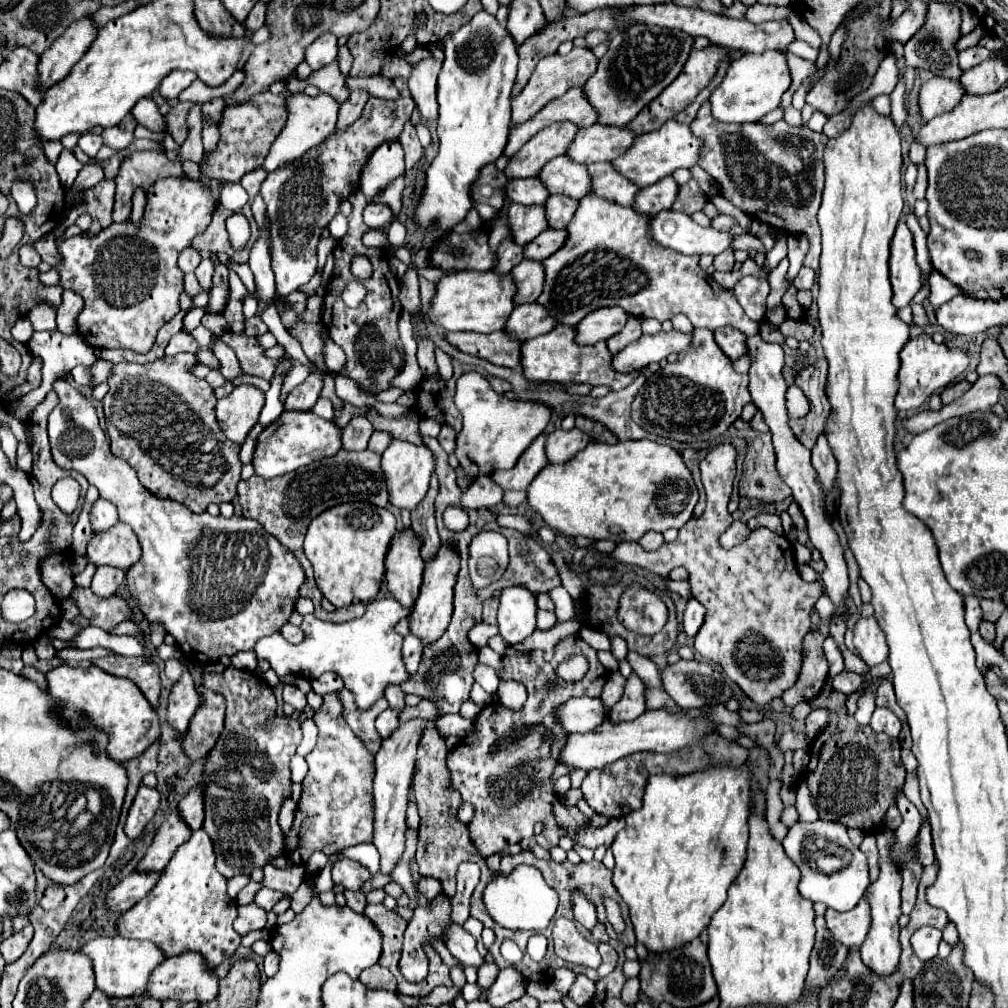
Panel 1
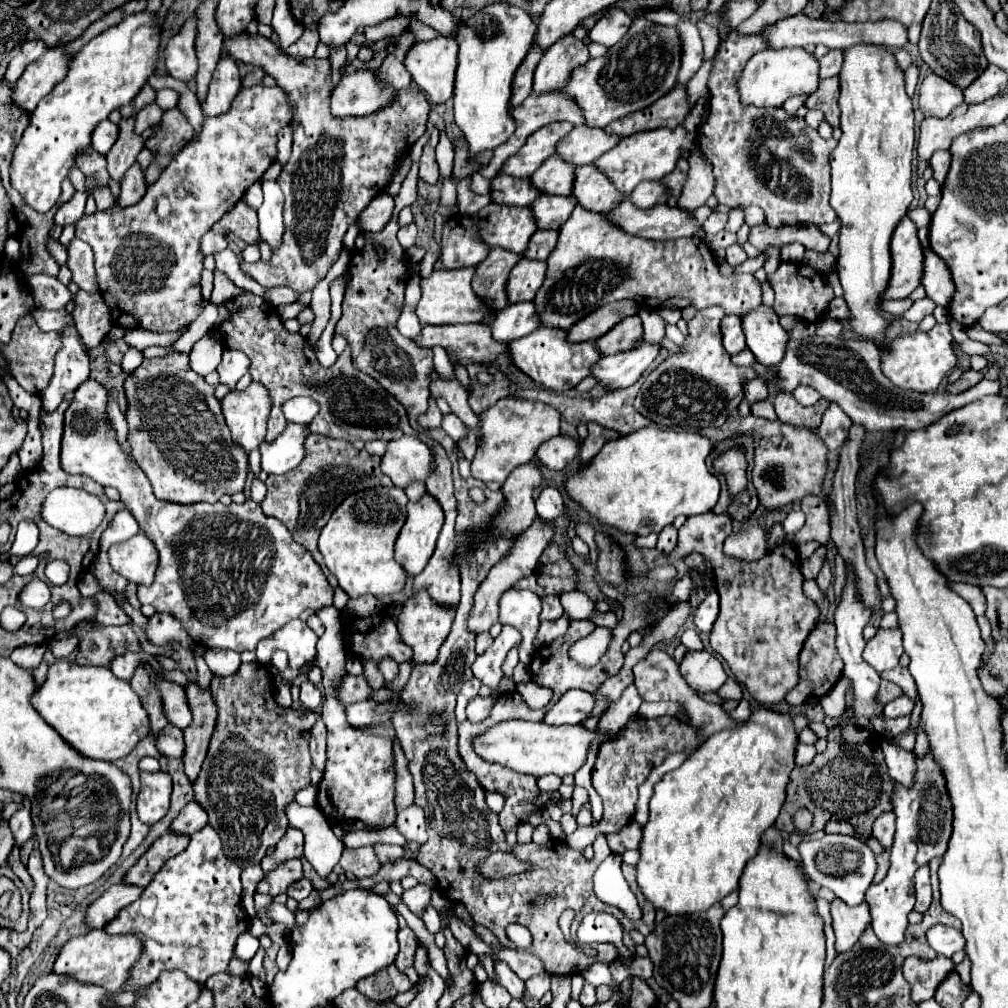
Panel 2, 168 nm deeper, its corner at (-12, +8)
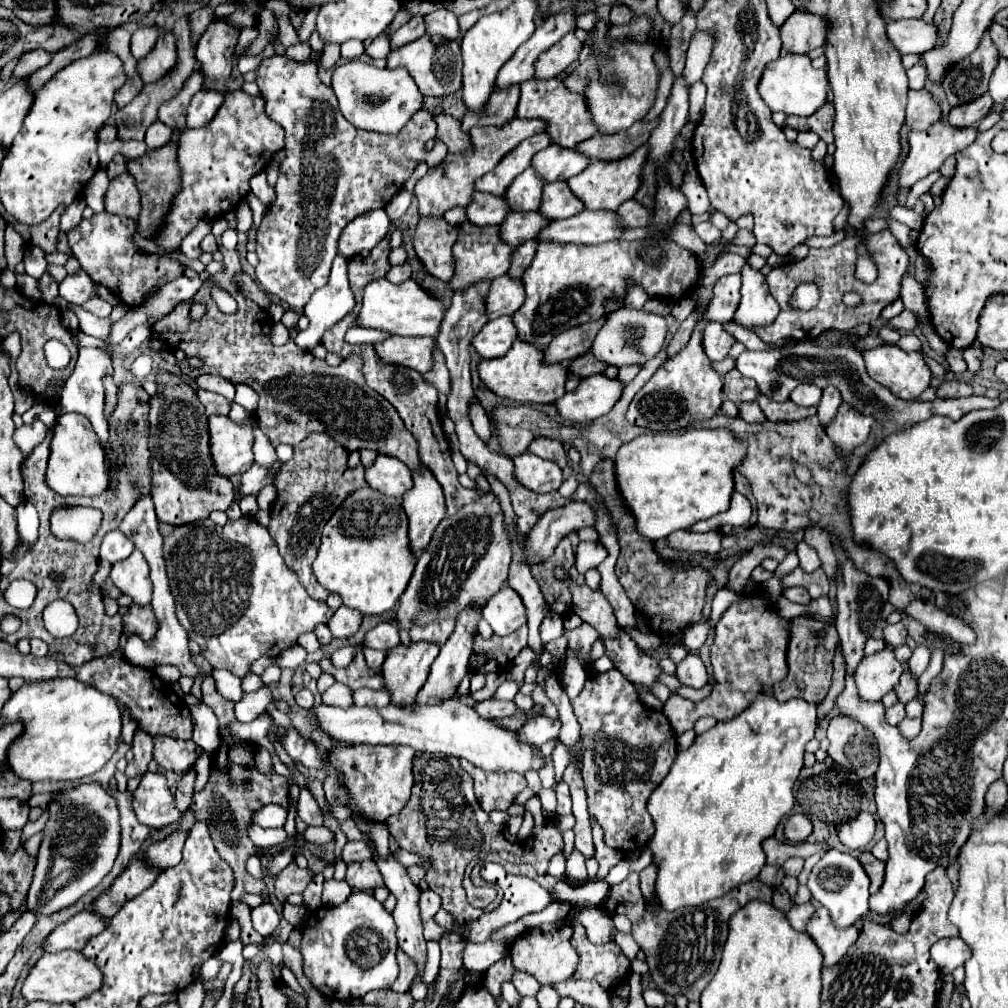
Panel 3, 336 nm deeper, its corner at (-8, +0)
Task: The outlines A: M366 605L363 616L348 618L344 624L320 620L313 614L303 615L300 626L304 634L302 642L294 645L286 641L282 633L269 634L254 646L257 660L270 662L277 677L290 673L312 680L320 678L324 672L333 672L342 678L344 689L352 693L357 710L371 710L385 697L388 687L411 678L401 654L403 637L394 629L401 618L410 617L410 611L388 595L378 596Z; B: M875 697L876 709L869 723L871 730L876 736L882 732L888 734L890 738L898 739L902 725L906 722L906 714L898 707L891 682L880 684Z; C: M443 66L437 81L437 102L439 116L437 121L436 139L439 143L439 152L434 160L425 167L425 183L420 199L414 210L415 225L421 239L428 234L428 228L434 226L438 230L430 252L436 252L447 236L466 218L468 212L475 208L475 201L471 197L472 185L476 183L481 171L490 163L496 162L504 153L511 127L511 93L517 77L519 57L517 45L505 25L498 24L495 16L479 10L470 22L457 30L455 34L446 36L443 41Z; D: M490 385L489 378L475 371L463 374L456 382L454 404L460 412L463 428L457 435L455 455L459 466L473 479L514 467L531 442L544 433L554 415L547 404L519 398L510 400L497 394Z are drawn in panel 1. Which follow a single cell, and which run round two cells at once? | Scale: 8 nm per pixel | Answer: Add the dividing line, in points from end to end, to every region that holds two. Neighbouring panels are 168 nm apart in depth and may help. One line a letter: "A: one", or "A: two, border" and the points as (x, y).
A: one
B: two, border (876, 707), (887, 707), (902, 724)
C: one
D: one

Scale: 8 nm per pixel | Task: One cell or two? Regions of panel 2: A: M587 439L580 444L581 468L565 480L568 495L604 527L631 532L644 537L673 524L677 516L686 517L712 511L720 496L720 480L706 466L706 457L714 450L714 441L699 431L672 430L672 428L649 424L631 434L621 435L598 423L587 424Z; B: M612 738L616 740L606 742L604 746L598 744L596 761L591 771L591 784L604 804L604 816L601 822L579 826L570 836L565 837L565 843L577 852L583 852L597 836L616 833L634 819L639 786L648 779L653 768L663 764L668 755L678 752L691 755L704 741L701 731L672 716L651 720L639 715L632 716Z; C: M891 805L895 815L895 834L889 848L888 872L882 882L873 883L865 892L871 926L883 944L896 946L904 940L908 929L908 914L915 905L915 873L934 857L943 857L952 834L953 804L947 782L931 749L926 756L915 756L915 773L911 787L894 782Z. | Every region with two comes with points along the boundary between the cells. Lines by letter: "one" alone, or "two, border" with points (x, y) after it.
A: two, border (621, 436), (610, 439), (581, 467)
B: one
C: one

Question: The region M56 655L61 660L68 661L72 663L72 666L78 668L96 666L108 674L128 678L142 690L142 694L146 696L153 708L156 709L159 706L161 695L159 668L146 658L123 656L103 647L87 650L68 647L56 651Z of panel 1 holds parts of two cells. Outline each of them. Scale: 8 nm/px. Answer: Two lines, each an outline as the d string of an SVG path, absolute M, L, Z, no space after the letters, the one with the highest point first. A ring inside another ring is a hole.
M95 647L87 650L79 648L64 648L56 651L56 655L63 661L72 663L72 666L80 668L89 668L94 666L92 660L96 658L103 658L104 656L110 656L113 652L103 647Z
M113 653L92 660L92 664L108 674L130 679L142 690L142 694L146 696L153 708L159 706L161 678L159 668L154 662L146 658Z

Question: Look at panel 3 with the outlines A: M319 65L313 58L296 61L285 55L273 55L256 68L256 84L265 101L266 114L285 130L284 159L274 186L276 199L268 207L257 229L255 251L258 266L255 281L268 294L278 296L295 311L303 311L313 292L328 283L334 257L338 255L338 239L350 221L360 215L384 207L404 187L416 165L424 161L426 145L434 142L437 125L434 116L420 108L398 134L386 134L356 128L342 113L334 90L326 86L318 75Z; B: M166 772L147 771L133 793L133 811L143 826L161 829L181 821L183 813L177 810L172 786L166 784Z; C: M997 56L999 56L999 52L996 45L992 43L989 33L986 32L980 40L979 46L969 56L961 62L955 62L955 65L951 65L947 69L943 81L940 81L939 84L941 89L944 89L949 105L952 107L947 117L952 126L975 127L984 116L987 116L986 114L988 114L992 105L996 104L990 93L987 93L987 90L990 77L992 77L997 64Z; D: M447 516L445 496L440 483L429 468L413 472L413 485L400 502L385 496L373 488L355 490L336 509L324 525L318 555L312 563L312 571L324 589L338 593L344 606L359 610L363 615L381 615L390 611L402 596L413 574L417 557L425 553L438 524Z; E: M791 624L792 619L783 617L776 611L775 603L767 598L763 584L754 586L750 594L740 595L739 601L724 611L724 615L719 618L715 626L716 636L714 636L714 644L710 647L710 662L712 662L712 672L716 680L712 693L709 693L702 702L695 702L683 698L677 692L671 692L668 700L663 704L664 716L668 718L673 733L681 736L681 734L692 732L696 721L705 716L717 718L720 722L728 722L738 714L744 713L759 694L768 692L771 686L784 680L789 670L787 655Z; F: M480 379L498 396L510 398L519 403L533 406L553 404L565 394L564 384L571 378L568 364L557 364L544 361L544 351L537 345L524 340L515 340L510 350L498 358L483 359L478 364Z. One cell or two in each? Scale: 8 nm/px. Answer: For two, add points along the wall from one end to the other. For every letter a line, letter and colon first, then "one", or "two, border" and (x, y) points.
A: one
B: one
C: two, border (986, 93), (984, 92), (973, 100), (952, 107)
D: two, border (401, 504), (407, 517), (408, 549), (417, 556)
E: one
F: one

